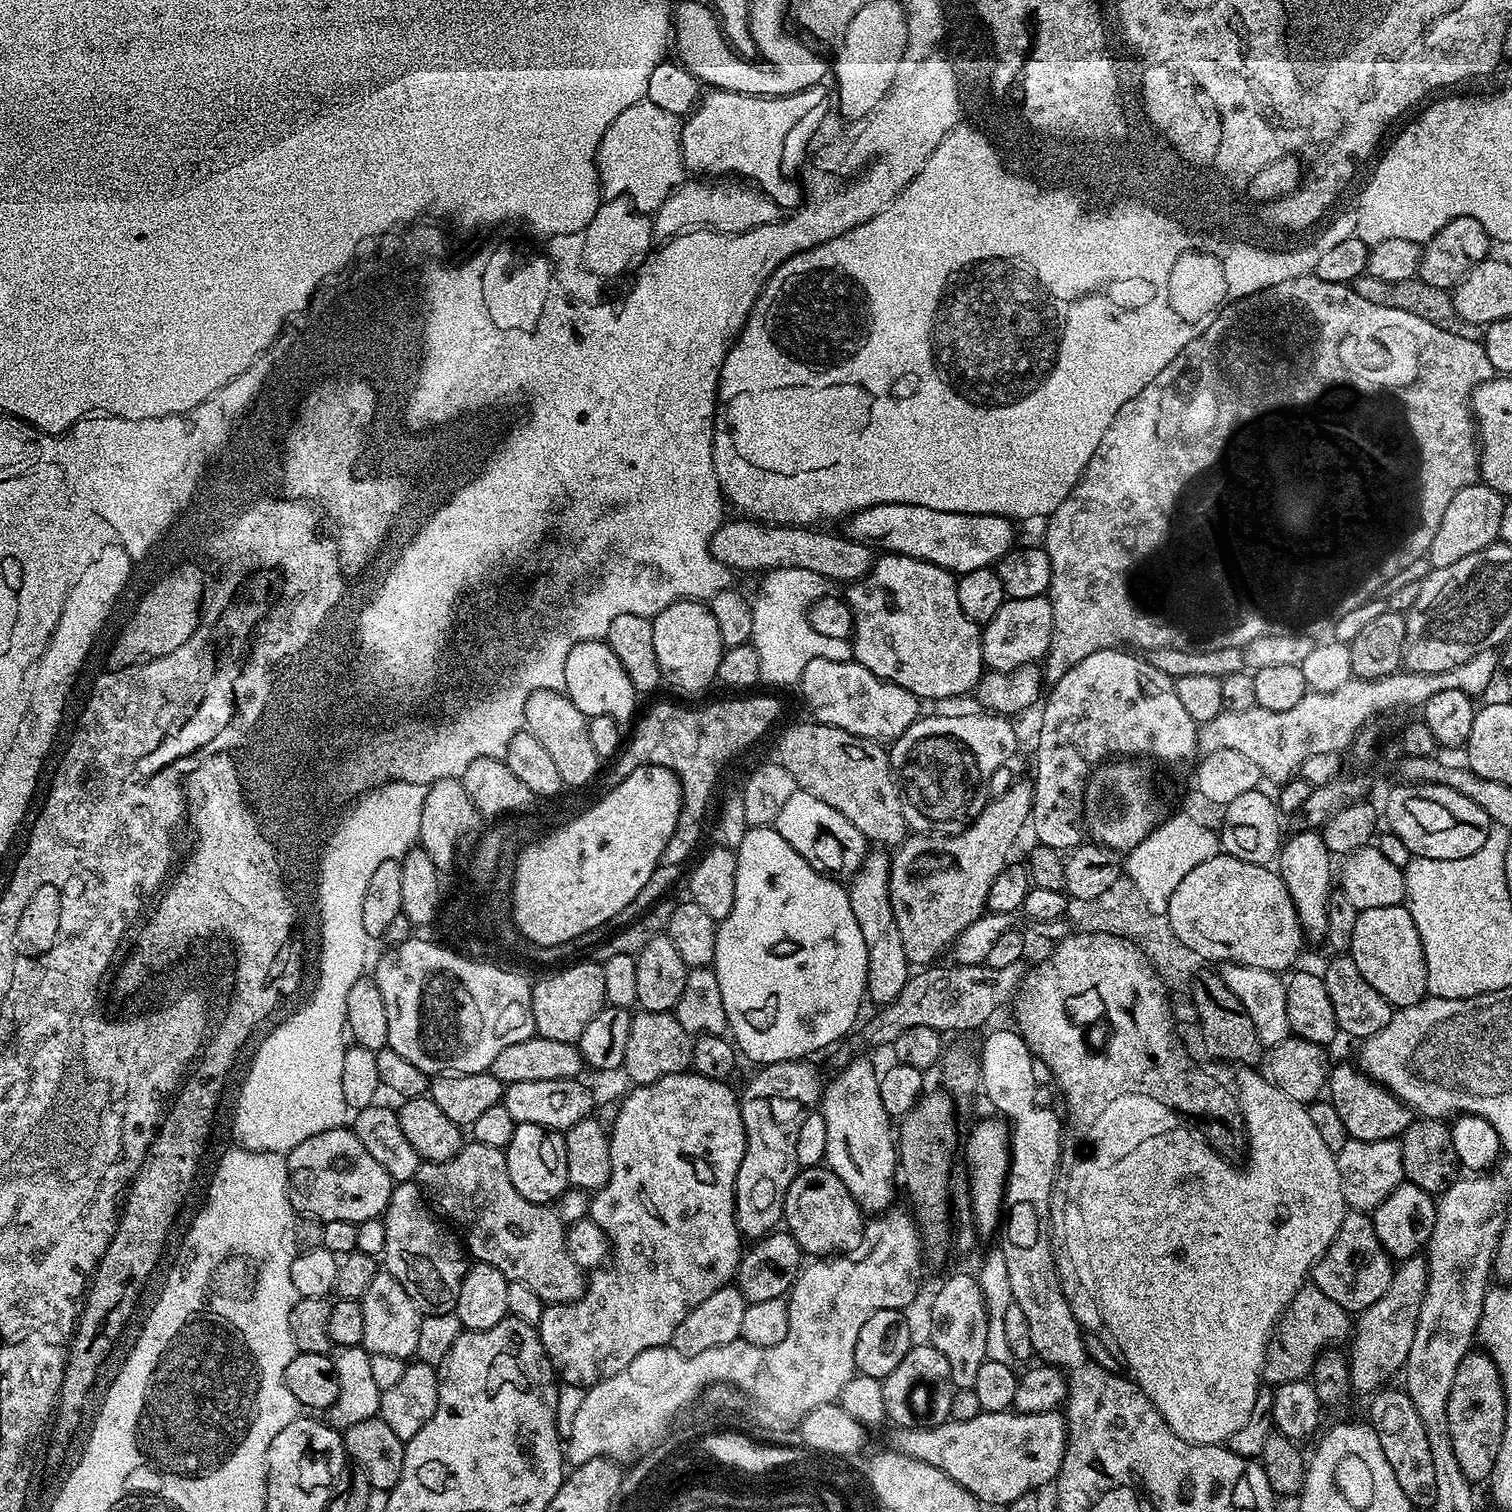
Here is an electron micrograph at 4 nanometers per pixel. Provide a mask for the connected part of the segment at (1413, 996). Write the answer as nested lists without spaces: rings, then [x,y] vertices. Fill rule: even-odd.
[[[1404,904],[1359,909],[1350,955],[1362,978],[1366,978],[1366,982],[1370,982],[1370,986],[1396,1008],[1414,1006],[1425,999],[1428,991],[1426,958],[1414,918],[1410,918]]]

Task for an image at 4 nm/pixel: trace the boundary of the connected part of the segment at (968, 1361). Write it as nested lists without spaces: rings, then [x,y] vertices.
[[[960,1272],[952,1276],[936,1292],[932,1300],[932,1313],[928,1316],[928,1328],[932,1331],[930,1343],[938,1350],[942,1350],[946,1362],[950,1362],[950,1374],[953,1385],[957,1389],[970,1388],[974,1386],[974,1378],[978,1378],[978,1366],[986,1358],[986,1326],[988,1325],[988,1307],[982,1298],[982,1290],[978,1286],[976,1276]]]

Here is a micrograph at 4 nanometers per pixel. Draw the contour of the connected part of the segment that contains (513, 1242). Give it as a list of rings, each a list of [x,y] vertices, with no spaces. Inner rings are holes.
[[[468,1142],[454,1158],[446,1162],[421,1163],[414,1179],[424,1191],[429,1205],[462,1233],[463,1243],[473,1261],[494,1266],[494,1270],[502,1270],[509,1282],[526,1282],[526,1286],[530,1286],[530,1290],[534,1290],[534,1294],[538,1294],[545,1305],[569,1304],[583,1296],[586,1276],[566,1250],[566,1225],[558,1218],[555,1207],[530,1202],[522,1198],[518,1190],[514,1190],[514,1182],[510,1182],[510,1170],[506,1170],[504,1149]]]

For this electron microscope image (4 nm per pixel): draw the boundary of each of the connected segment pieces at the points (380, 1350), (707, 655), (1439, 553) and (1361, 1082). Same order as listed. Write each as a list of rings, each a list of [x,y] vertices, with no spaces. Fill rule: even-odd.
[[[383,1270],[377,1271],[359,1301],[362,1306],[362,1347],[365,1350],[372,1356],[390,1354],[390,1358],[402,1361],[416,1356],[422,1313],[410,1294],[402,1290],[402,1282],[398,1282],[398,1278]]]
[[[679,600],[651,617],[654,654],[665,681],[684,692],[704,692],[714,684],[718,666],[724,657],[722,633],[707,603],[699,600]]]
[[[1483,482],[1468,484],[1456,491],[1442,516],[1440,530],[1428,548],[1427,558],[1431,567],[1450,566],[1460,558],[1466,558],[1467,554],[1477,553],[1495,543],[1499,539],[1505,503],[1505,497]]]
[[[1355,1063],[1352,1064],[1340,1064],[1337,1068],[1335,1065],[1329,1071],[1326,1085],[1327,1099],[1332,1101],[1334,1110],[1338,1110],[1342,1117],[1348,1137],[1362,1142],[1382,1142],[1403,1136],[1414,1119],[1412,1109],[1390,1089],[1377,1080],[1371,1080]]]

